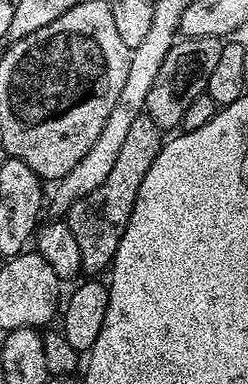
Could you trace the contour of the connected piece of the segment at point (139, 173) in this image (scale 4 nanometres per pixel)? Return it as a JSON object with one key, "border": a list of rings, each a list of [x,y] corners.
{"border":[[[141,115],[135,119],[106,181],[70,207],[66,220],[70,231],[74,231],[74,239],[78,239],[78,251],[82,251],[82,270],[85,274],[100,275],[98,273],[103,269],[105,272],[111,266],[118,243],[122,243],[122,235],[130,223],[130,215],[138,199],[138,187],[142,187],[142,179],[146,179],[146,171],[150,171],[160,153],[161,144],[162,131],[152,117]]]}

